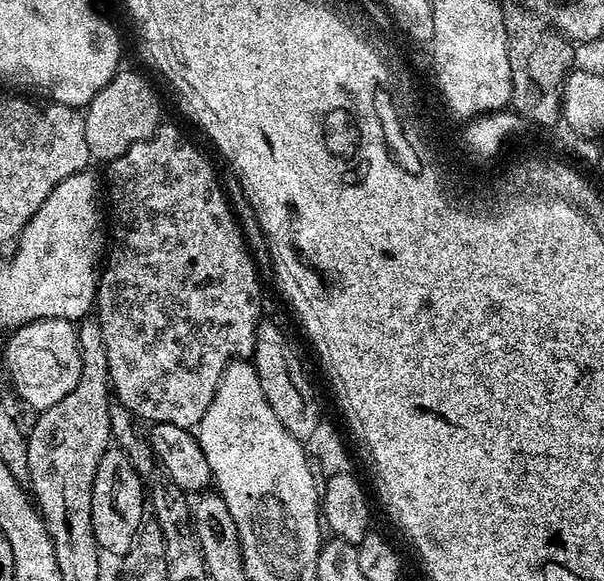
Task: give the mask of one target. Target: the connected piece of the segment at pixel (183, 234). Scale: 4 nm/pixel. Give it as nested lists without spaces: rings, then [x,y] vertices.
[[[160,125],[151,138],[135,143],[106,167],[105,198],[111,201],[109,214],[109,249],[105,254],[105,265],[99,276],[99,291],[95,294],[94,309],[99,310],[97,321],[101,336],[105,340],[105,356],[109,356],[109,376],[114,397],[136,419],[147,424],[175,424],[185,430],[198,427],[201,416],[209,408],[217,392],[224,368],[232,360],[247,360],[255,353],[255,337],[263,314],[263,290],[259,287],[259,274],[255,271],[255,262],[247,251],[247,242],[235,223],[235,214],[219,187],[219,178],[211,167],[211,162],[178,130],[175,126]]]

